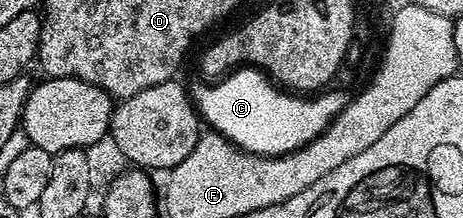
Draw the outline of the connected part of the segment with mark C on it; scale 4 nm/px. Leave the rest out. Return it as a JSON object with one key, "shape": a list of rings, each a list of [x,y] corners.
{"shape":[[[240,68],[216,83],[202,80],[188,86],[193,105],[213,131],[249,153],[279,156],[300,149],[330,126],[350,100],[344,90],[331,90],[302,100],[276,87],[261,71]]]}

